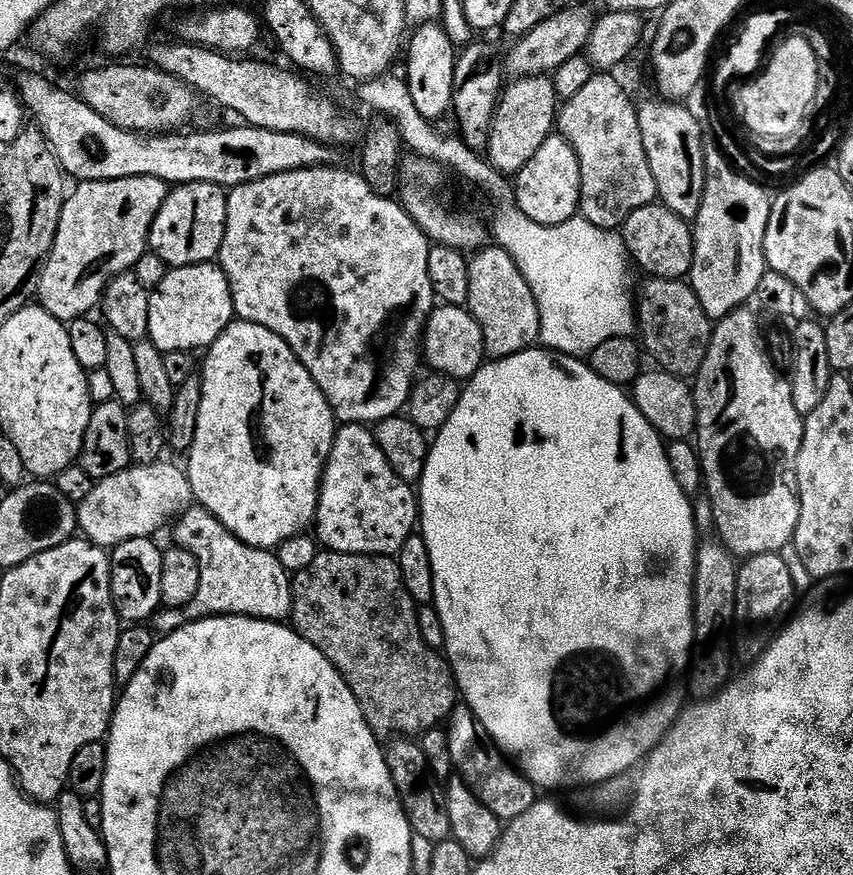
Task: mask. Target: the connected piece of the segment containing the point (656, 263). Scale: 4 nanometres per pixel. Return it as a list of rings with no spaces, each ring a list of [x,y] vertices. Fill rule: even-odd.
[[[660,202],[639,207],[624,223],[622,235],[631,259],[648,272],[648,276],[662,280],[685,279],[693,262],[693,229],[691,225]]]

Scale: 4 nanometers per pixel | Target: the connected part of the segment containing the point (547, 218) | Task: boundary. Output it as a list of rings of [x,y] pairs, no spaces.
[[[553,134],[538,146],[538,154],[522,166],[520,172],[515,173],[516,197],[518,206],[530,222],[538,222],[542,226],[558,226],[562,222],[572,219],[580,211],[580,187],[582,174],[578,166],[578,156],[566,138]]]

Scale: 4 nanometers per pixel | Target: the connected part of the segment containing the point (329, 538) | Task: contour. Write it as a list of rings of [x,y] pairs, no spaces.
[[[345,424],[337,427],[334,446],[330,450],[330,458],[324,467],[324,477],[320,480],[320,497],[316,503],[316,519],[314,521],[314,535],[321,545],[330,552],[345,552],[346,554],[358,554],[359,556],[390,556],[395,557],[406,542],[406,538],[414,535],[418,528],[418,496],[413,485],[407,484],[398,474],[394,474],[394,466],[386,462],[386,454],[376,441],[375,431],[363,424]]]

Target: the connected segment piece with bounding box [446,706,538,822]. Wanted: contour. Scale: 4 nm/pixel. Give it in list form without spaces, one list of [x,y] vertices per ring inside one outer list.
[[[458,706],[454,709],[446,731],[450,754],[453,755],[453,766],[459,779],[468,785],[469,790],[501,822],[517,820],[519,816],[526,814],[536,805],[538,792],[532,781],[509,763],[482,726],[482,722],[478,722],[478,718],[470,709],[466,706]]]

